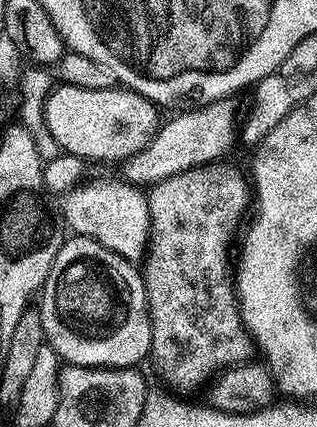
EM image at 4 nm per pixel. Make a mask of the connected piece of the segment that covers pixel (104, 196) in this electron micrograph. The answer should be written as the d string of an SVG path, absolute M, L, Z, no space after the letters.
M123 178L117 180L85 179L69 190L62 200L64 223L75 235L85 236L118 254L138 262L148 244L148 198L139 187Z

